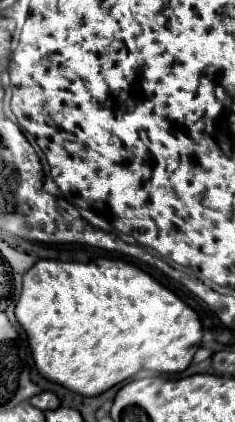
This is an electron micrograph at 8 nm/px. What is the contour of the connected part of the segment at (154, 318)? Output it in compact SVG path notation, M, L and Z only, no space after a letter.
M106 257L88 263L40 259L24 275L22 295L16 305L16 319L28 333L38 373L48 381L90 397L108 391L142 369L162 373L184 371L202 339L202 323L192 307L136 265Z

